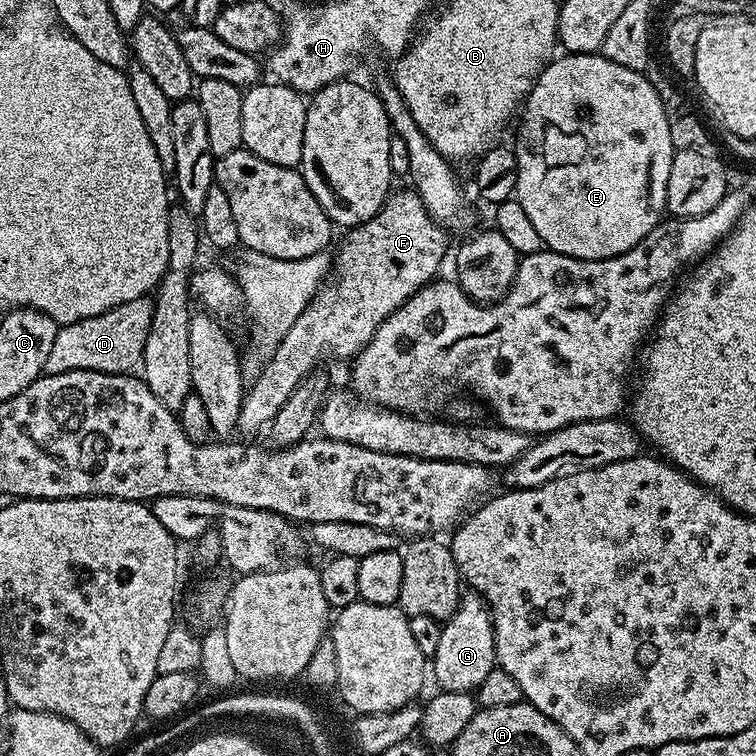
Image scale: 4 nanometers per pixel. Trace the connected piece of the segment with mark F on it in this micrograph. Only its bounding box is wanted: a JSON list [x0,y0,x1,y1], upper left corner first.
[237,190,449,432]

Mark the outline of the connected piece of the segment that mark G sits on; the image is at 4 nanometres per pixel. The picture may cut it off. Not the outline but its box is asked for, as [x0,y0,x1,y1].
[430,590,497,693]

